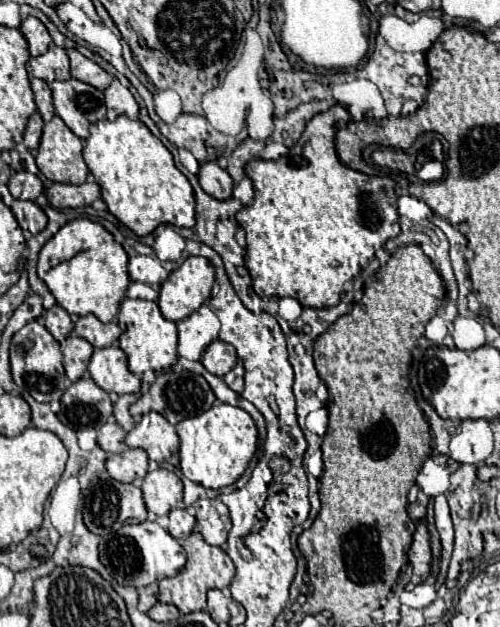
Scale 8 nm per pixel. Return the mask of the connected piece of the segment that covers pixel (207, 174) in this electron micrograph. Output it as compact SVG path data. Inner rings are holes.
M216 162L200 164L198 178L200 178L200 184L206 194L220 198L220 200L228 200L232 196L234 182L232 182L230 174L226 170L222 170Z

